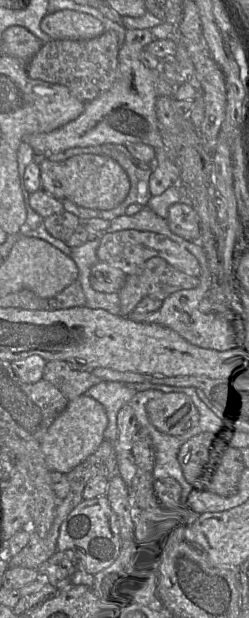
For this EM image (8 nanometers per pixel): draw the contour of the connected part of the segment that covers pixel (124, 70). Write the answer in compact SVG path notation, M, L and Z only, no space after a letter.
M150 29L126 30L124 42L118 50L117 75L112 86L86 102L83 112L75 120L48 133L26 135L23 142L29 144L36 155L103 144L147 144L155 150L153 171L149 178L151 195L161 195L172 185L177 185L179 170L167 155L155 114L155 83L159 78L159 70L146 68L139 60L140 52L153 40Z

